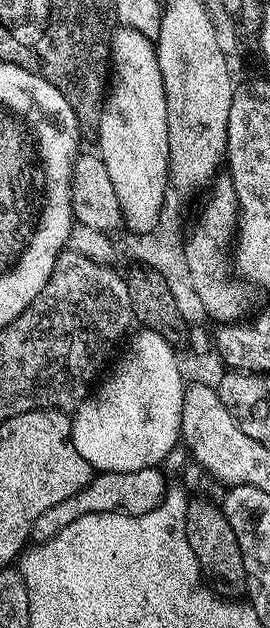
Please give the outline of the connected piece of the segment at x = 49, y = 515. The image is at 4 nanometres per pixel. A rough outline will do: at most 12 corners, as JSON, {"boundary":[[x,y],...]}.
{"boundary":[[160,467],[97,472],[33,523],[51,540],[75,518],[147,514],[167,491]]}

